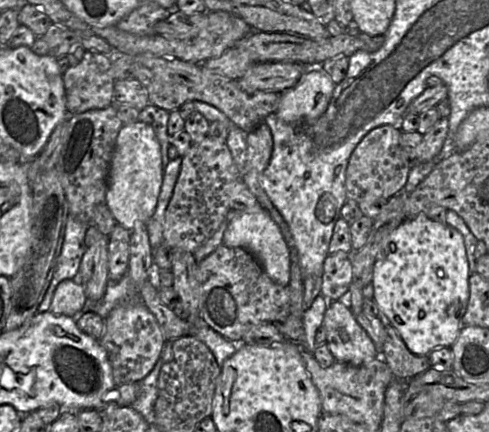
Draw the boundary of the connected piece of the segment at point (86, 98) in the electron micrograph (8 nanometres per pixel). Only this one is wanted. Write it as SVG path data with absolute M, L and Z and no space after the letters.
M86 51L82 60L69 66L62 77L68 115L112 105L115 79L106 54Z

